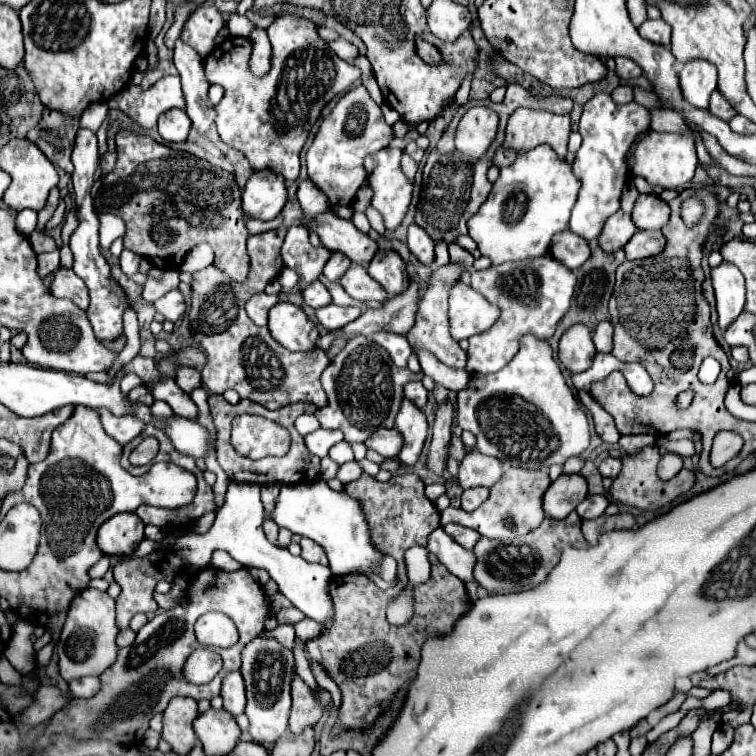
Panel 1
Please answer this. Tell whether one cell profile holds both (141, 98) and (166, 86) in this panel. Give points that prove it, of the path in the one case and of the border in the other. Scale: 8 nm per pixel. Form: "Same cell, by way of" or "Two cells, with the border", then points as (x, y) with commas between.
Same cell, by way of (155, 93)

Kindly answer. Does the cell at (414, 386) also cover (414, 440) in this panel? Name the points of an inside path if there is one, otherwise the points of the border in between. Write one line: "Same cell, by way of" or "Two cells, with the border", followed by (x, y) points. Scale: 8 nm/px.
Two cells, with the border (404, 398), (409, 399), (409, 401), (412, 401), (417, 407), (419, 407), (419, 409), (423, 410)

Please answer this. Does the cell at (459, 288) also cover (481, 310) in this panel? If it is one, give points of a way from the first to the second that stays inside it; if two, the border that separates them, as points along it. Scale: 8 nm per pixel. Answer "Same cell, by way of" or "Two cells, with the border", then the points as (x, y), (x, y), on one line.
Same cell, by way of (465, 304)

